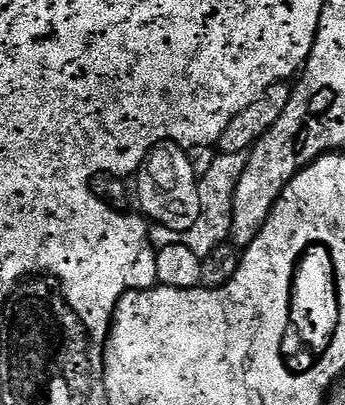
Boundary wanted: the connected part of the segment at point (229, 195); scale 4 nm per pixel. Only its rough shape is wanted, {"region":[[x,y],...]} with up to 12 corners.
{"region":[[249,152],[215,154],[199,174],[200,214],[157,230],[203,259],[230,237],[236,183]]}

